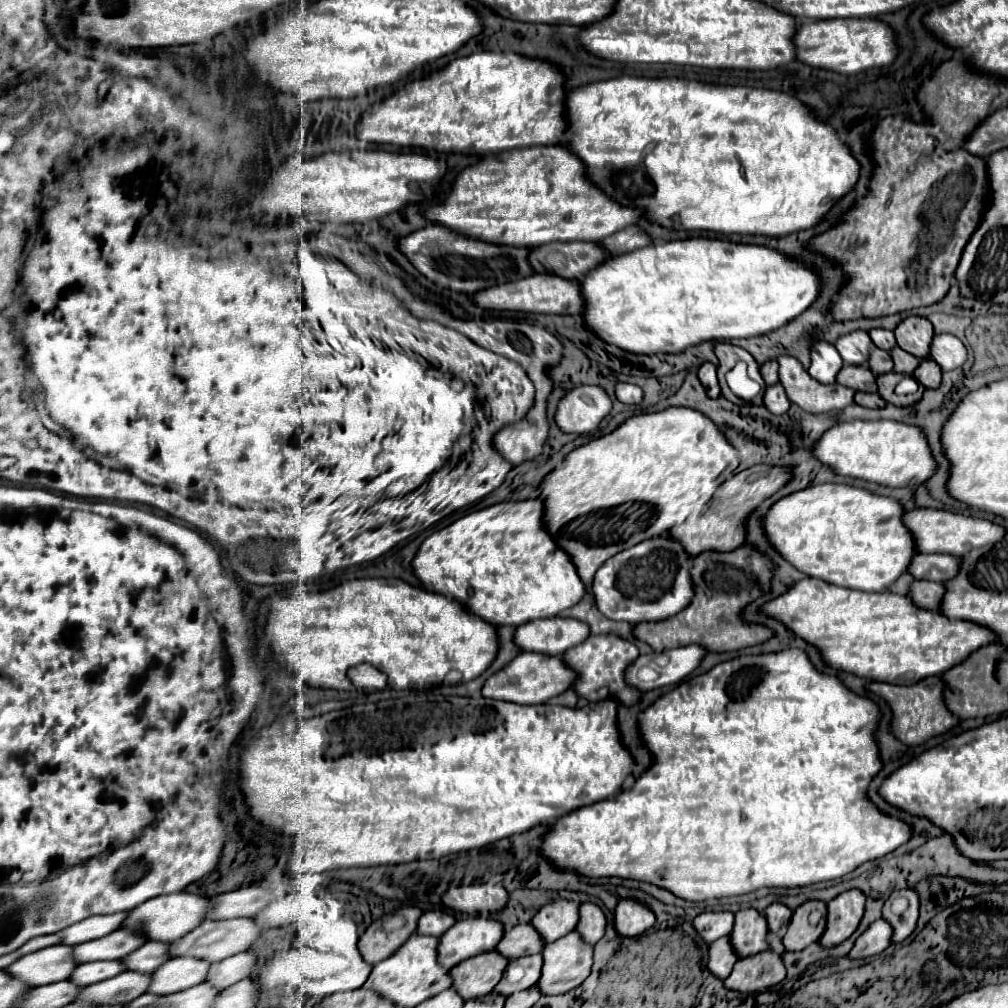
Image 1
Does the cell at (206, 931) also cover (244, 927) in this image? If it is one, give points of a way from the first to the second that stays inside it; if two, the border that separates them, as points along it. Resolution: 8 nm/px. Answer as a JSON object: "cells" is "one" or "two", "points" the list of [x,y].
{"cells":"one","points":[[208,927]]}

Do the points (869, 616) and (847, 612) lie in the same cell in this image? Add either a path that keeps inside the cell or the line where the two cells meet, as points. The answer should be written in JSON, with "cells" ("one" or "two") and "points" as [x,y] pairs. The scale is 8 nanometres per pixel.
{"cells":"one","points":[[858,613]]}

